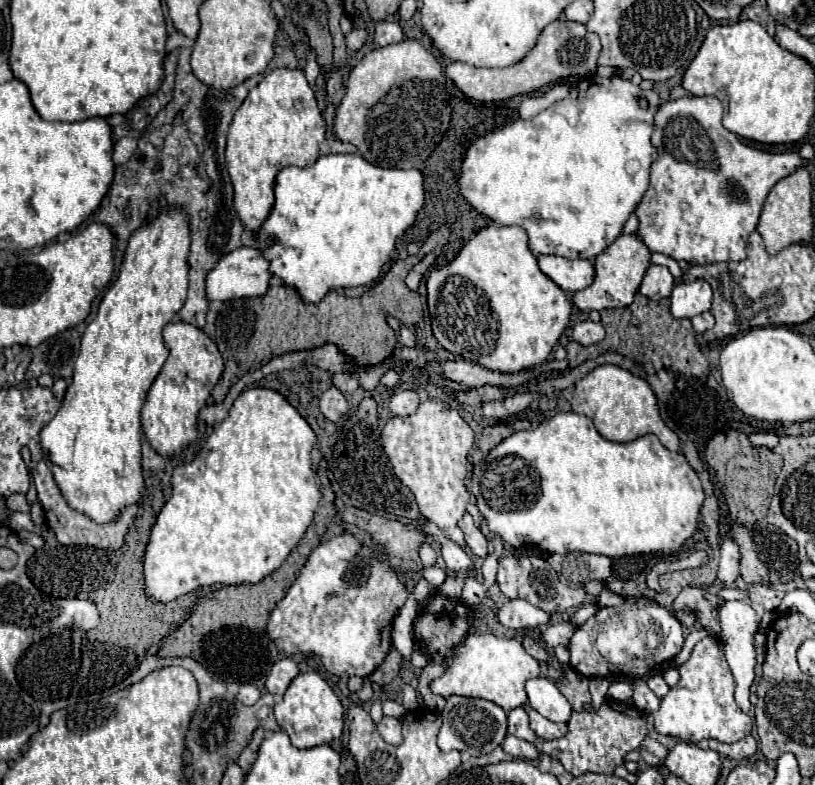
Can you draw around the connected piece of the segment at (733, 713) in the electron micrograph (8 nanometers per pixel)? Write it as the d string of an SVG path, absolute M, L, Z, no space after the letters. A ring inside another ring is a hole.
M707 635L701 639L689 659L679 667L681 679L669 689L669 693L661 699L661 707L655 713L655 729L661 735L679 737L685 743L699 743L703 739L717 739L723 743L733 743L751 733L753 721L747 713L743 713L733 699L733 673L723 657L723 641Z

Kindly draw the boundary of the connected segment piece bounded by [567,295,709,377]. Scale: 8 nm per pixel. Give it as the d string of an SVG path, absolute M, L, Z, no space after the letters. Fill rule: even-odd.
M637 295L629 307L603 309L601 323L607 331L607 337L601 343L591 345L591 347L581 347L577 343L567 345L569 367L581 365L589 355L615 351L615 353L640 364L647 375L654 374L664 365L667 369L673 369L673 371L679 371L679 373L685 373L691 377L701 377L709 371L709 363L695 343L695 331L691 329L691 321L689 319L673 319L669 313L669 299L651 301L643 295ZM655 351L661 358L655 354Z

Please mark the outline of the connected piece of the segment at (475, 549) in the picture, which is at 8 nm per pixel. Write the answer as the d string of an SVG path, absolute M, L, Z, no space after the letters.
M463 515L463 519L459 521L459 527L465 535L465 541L467 541L467 547L471 549L471 553L477 557L485 557L487 555L487 539L479 531L479 527L473 523L473 517Z

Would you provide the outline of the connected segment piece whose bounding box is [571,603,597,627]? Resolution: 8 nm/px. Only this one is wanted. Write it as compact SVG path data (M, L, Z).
M587 603L587 605L579 607L579 609L573 613L573 619L571 619L573 627L581 627L595 611L597 611L597 605L593 605L593 603Z

